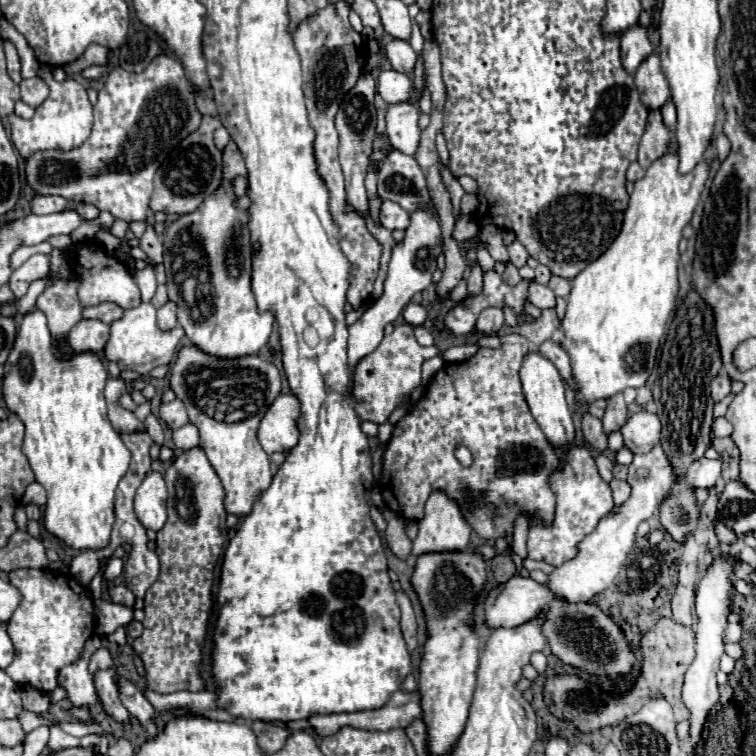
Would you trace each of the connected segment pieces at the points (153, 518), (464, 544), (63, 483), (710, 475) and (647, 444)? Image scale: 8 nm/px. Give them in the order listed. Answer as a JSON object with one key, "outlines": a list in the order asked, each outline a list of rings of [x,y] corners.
{"outlines":[[[[150,472],[134,498],[134,512],[144,528],[160,530],[166,522],[166,484],[160,472]]],[[[444,490],[430,494],[424,510],[424,518],[418,520],[418,536],[414,538],[412,554],[420,556],[424,552],[442,550],[466,550],[470,542],[472,528],[456,500],[452,500]]],[[[40,310],[26,312],[18,322],[18,334],[12,352],[4,364],[2,394],[10,412],[26,426],[24,454],[36,476],[36,482],[46,488],[48,502],[44,508],[44,526],[48,532],[78,550],[104,548],[110,540],[114,524],[114,490],[130,464],[130,452],[120,440],[120,434],[108,420],[104,386],[108,372],[96,352],[76,352],[68,340],[56,340],[46,326],[46,316]]],[[[694,460],[688,470],[684,470],[684,480],[690,488],[710,488],[720,476],[720,460]]],[[[640,410],[628,418],[628,422],[622,426],[624,446],[630,448],[634,454],[650,452],[660,442],[662,424],[656,414],[650,414],[646,410]]]]}

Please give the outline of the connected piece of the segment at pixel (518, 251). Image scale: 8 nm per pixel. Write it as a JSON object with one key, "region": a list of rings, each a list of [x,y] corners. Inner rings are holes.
{"region":[[[512,240],[508,244],[508,254],[510,254],[510,262],[516,268],[522,268],[526,264],[526,260],[528,260],[528,252],[526,252],[526,248],[518,240]]]}

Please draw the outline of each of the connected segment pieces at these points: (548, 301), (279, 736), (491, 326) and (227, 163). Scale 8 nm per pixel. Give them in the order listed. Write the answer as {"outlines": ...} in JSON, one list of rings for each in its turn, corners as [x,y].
{"outlines":[[[[530,282],[530,304],[538,306],[538,308],[554,308],[556,296],[546,284]]],[[[254,722],[252,730],[260,740],[260,748],[264,754],[274,754],[284,748],[290,730],[284,724],[270,724],[270,722]]],[[[500,308],[482,310],[482,314],[476,322],[476,330],[480,334],[496,334],[502,326],[504,326],[504,312]]],[[[228,142],[226,148],[222,150],[222,164],[224,164],[224,178],[232,180],[234,176],[246,176],[244,160],[234,142]]]]}

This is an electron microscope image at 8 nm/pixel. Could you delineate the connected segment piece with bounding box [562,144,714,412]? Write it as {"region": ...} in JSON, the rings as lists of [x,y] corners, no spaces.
{"region":[[[710,144],[704,152],[704,160],[700,160],[700,164],[696,164],[696,168],[688,174],[678,172],[676,146],[670,148],[664,156],[660,156],[660,160],[654,160],[648,166],[644,178],[634,182],[634,192],[630,194],[630,202],[624,212],[622,230],[616,236],[616,240],[598,260],[588,264],[588,268],[584,268],[572,280],[572,292],[570,292],[566,316],[562,320],[562,328],[566,334],[562,348],[570,354],[574,380],[580,386],[576,394],[578,412],[584,412],[588,408],[588,402],[592,400],[610,398],[628,386],[640,388],[642,384],[646,384],[656,364],[656,354],[666,334],[668,320],[676,310],[676,298],[680,290],[678,242],[682,240],[682,230],[690,222],[694,208],[700,202],[704,182],[710,174],[712,156],[714,156],[714,146]]]}

